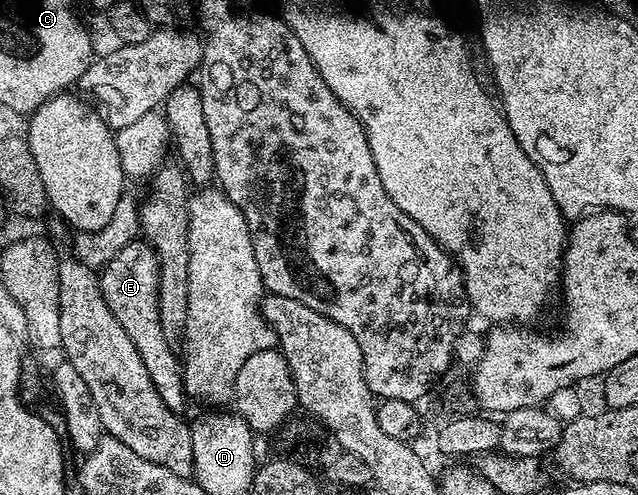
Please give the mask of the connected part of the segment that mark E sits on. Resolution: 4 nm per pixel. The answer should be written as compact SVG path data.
M143 239L126 243L114 259L103 266L100 273L102 295L114 311L114 319L122 323L122 331L130 335L130 343L138 347L138 355L142 355L142 363L146 363L146 372L154 379L154 387L158 387L158 395L162 395L162 403L166 407L183 410L186 394L184 391L184 375L177 350L166 343L166 335L162 335L162 319L158 311L158 275L160 264L152 246Z

